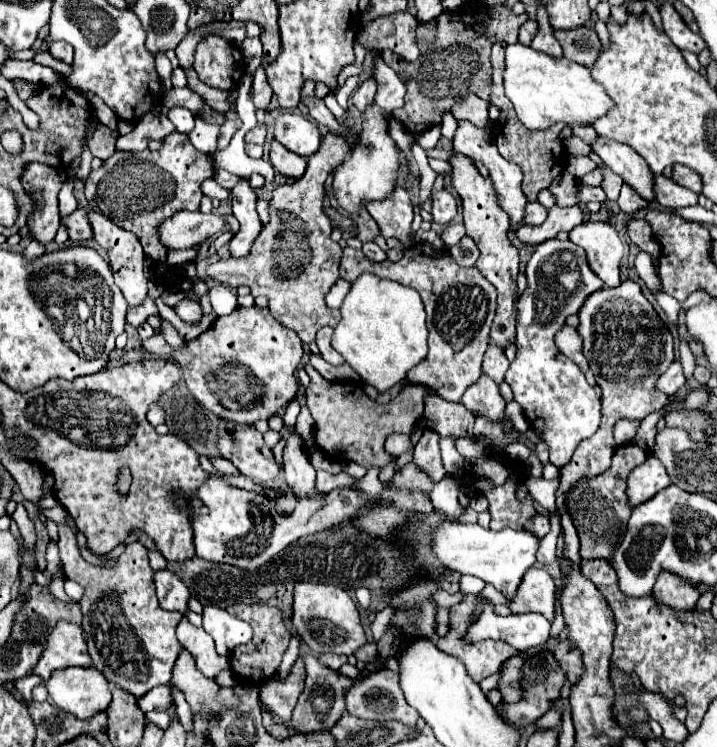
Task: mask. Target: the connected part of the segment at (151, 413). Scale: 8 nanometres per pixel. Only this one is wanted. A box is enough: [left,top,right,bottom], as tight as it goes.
[147,401,165,427]

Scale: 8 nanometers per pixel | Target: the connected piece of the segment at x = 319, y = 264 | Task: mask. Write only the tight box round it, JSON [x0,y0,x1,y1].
[207,133,349,343]

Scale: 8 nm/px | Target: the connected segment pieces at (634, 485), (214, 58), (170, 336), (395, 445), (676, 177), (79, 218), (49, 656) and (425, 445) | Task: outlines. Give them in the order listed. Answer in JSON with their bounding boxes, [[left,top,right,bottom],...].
[[627,455,671,507],[193,35,245,91],[161,321,185,347],[385,435,411,455],[673,165,701,193],[65,209,93,245],[33,621,91,681],[413,429,449,483]]

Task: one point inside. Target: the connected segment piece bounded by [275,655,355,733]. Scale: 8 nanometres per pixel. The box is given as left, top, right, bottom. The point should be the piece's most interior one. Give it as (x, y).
(311, 714)

